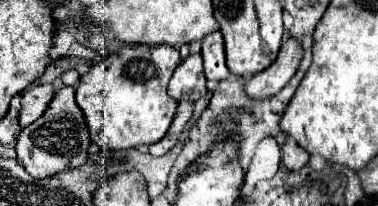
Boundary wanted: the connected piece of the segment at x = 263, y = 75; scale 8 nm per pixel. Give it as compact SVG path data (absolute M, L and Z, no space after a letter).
M286 38L272 66L262 70L260 74L254 74L246 82L244 86L246 94L250 94L250 98L268 98L276 94L296 74L300 60L302 60L302 44L296 38Z

